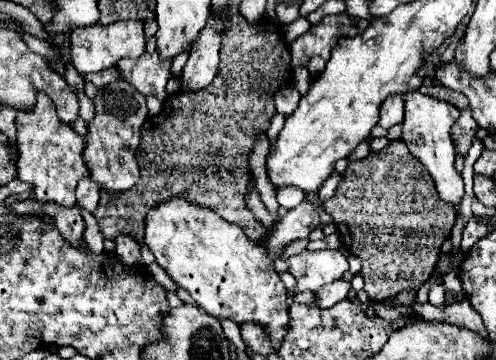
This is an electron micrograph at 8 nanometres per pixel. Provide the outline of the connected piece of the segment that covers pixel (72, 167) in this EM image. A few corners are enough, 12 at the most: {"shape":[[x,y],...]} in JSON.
{"shape":[[38,96],[18,112],[16,178],[76,206],[86,142]]}

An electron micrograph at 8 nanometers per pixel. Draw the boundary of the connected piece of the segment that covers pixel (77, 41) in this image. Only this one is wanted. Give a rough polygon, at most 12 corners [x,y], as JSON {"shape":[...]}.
{"shape":[[120,20],[76,28],[70,64],[78,74],[138,58],[142,24]]}

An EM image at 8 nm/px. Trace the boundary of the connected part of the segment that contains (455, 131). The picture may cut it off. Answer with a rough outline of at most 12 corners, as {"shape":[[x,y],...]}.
{"shape":[[470,108],[462,110],[452,128],[456,154],[466,156],[478,136]]}

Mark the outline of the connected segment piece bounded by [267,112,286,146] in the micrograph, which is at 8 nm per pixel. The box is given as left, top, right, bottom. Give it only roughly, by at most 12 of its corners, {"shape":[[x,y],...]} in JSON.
{"shape":[[278,112],[267,131],[271,146],[283,128],[286,117]]}

